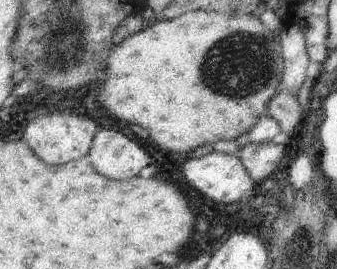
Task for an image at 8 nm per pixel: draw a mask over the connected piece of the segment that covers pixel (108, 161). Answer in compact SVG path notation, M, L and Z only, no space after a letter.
M99 130L88 155L90 164L106 178L127 181L151 164L145 149L117 130Z

